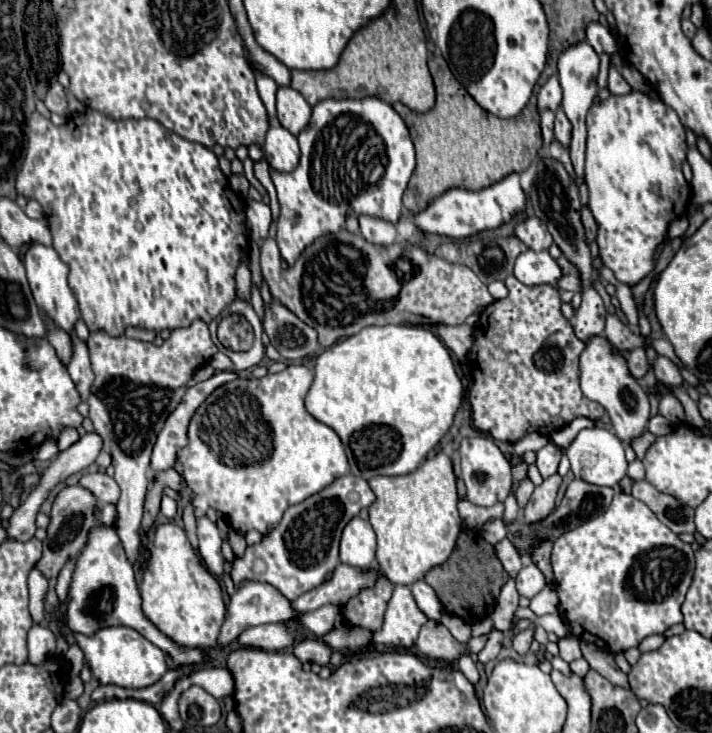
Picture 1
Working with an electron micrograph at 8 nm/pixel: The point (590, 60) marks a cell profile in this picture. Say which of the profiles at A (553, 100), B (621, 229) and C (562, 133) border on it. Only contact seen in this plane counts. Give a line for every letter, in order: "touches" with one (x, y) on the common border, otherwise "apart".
A: touches (561, 87)
B: touches (586, 140)
C: touches (570, 122)

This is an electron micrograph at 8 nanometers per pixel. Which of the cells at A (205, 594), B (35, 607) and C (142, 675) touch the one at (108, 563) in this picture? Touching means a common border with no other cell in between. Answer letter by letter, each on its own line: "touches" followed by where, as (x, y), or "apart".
A: touches (157, 627)
B: apart
C: touches (135, 631)

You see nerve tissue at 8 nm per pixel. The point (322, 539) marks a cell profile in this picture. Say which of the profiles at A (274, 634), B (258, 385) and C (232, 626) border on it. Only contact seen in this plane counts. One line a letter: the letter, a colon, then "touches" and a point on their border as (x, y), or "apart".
A: apart
B: touches (303, 501)
C: touches (266, 584)

